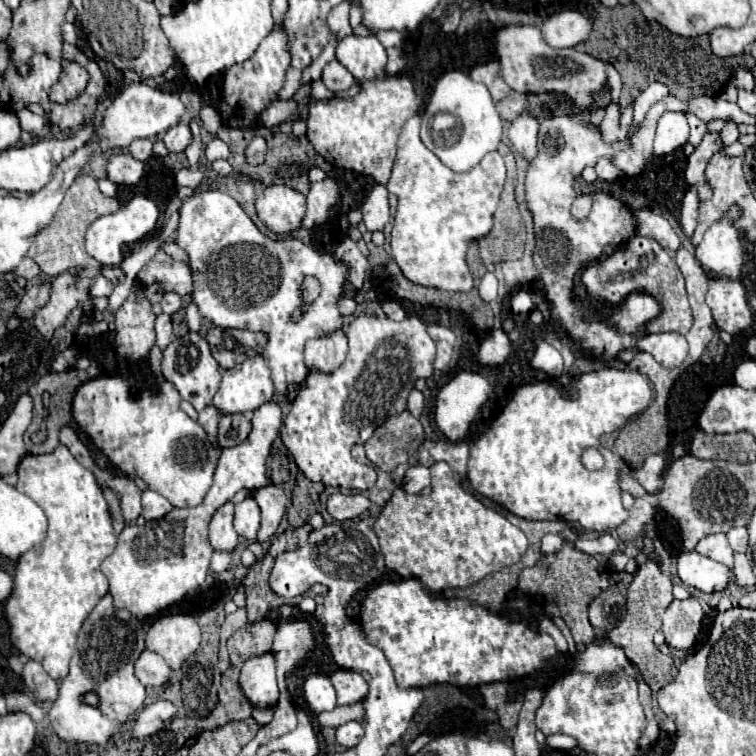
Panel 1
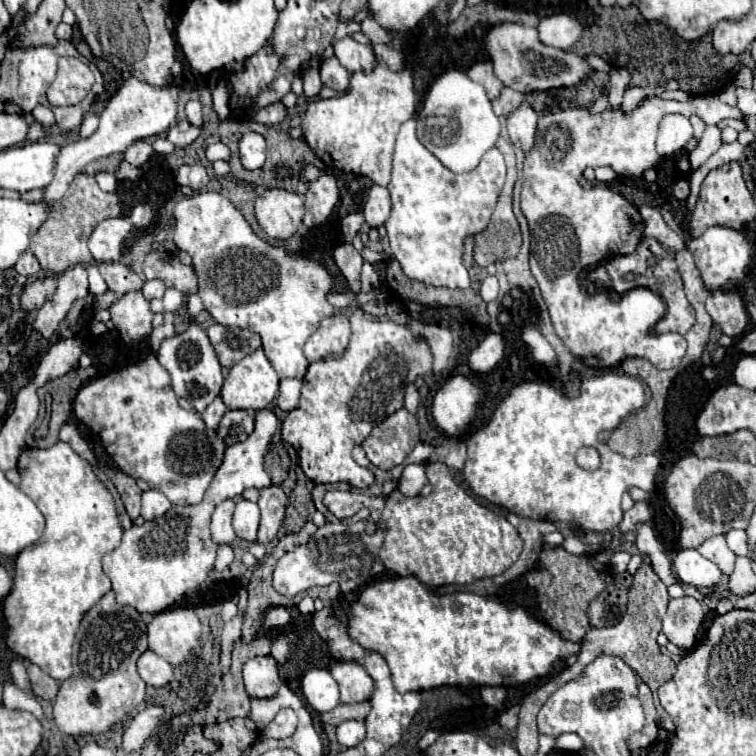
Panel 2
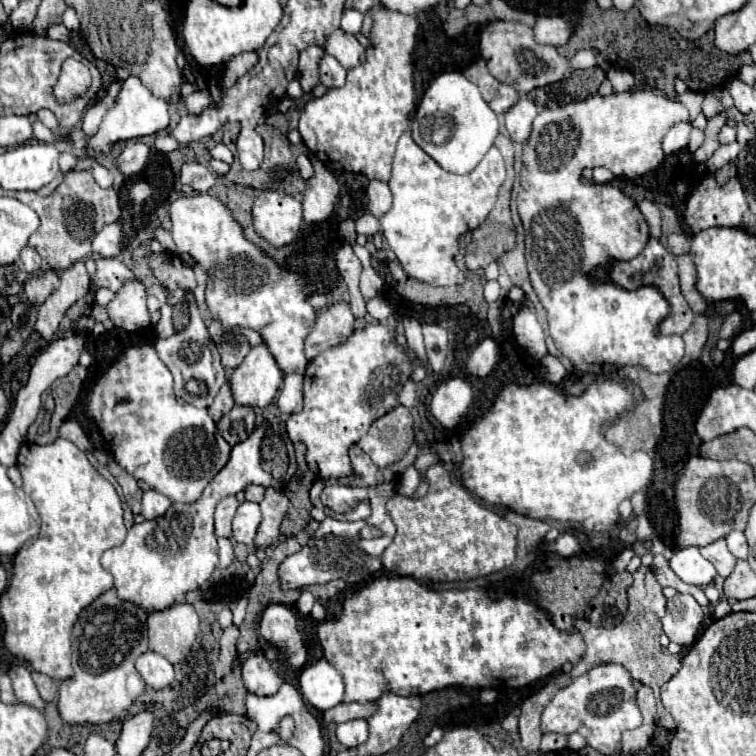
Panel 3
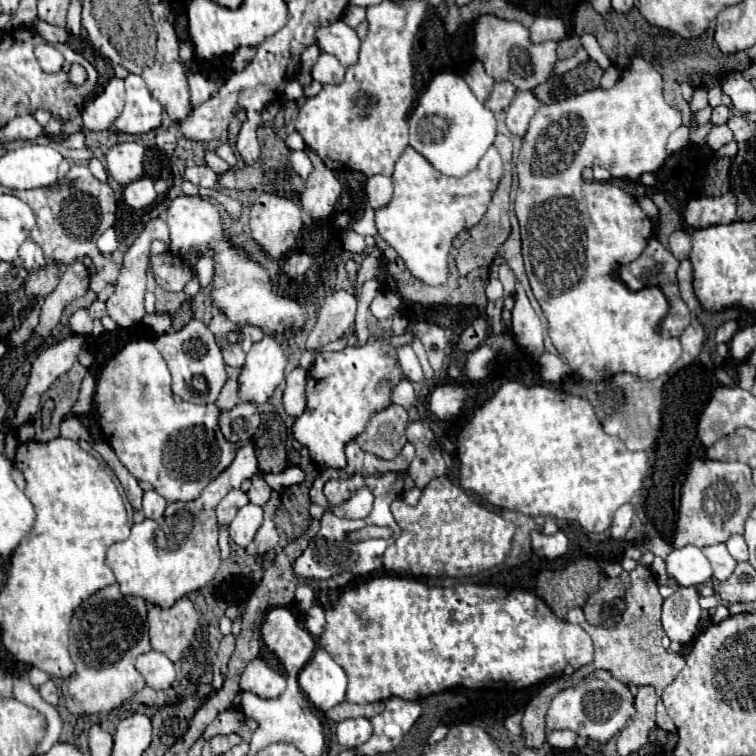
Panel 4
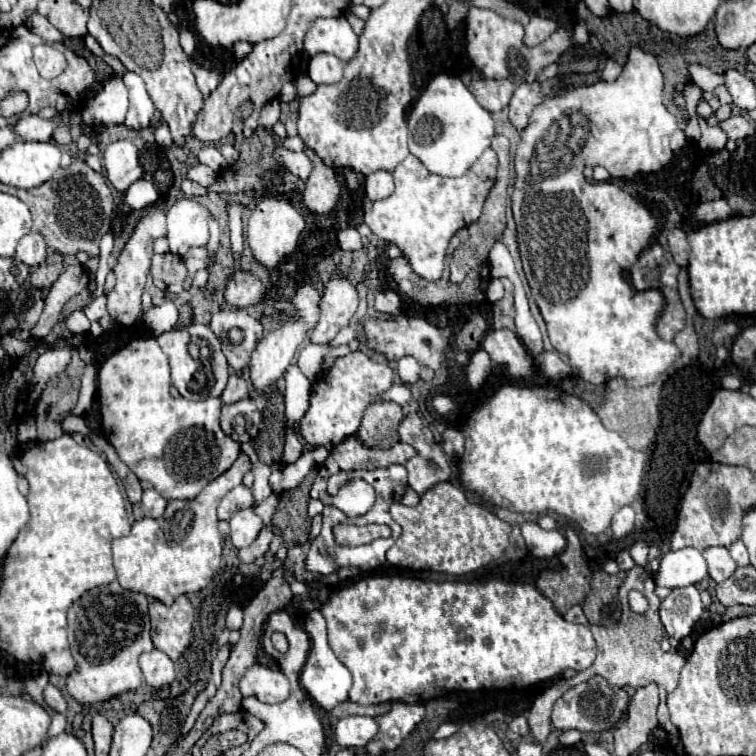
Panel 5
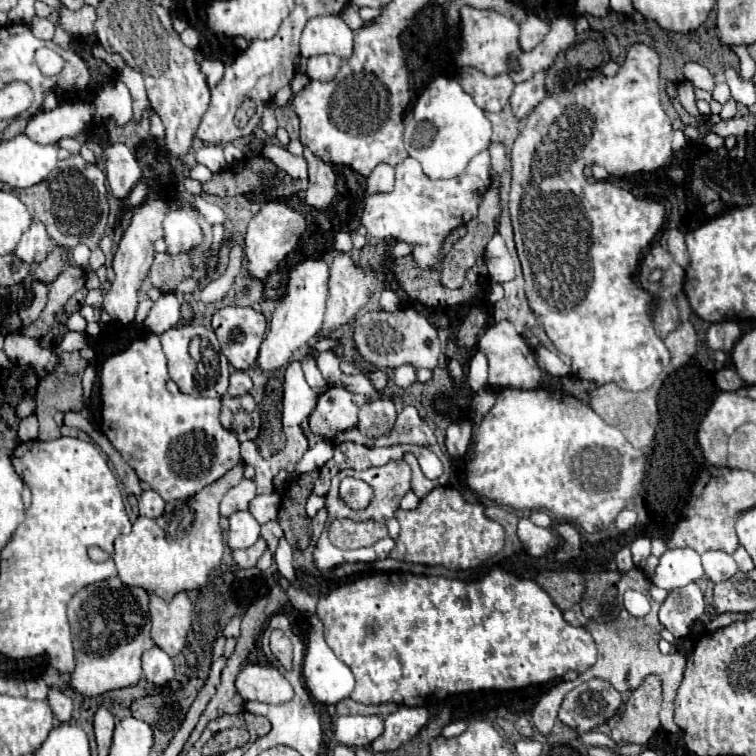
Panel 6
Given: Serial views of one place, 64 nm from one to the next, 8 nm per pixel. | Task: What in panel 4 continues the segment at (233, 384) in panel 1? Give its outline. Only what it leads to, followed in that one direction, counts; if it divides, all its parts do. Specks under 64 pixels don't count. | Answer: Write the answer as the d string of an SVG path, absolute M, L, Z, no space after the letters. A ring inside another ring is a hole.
M266 334L254 344L240 372L240 398L264 404L274 388L284 382L284 372L290 360L290 344L284 334Z

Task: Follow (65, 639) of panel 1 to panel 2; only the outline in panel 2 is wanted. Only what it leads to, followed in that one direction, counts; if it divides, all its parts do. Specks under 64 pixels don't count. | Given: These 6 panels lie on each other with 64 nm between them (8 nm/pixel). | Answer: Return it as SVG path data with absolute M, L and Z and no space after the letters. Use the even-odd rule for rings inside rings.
M58 440L54 446L44 450L26 448L18 460L18 472L22 476L20 490L28 494L44 514L46 528L42 538L36 544L24 548L16 558L14 586L12 592L4 598L4 618L8 622L6 646L14 654L40 666L54 680L62 682L72 676L72 640L84 612L88 612L88 608L92 608L92 604L112 588L112 582L104 574L100 562L106 552L120 546L124 528L120 524L112 492L98 480L88 460L78 456L70 444Z

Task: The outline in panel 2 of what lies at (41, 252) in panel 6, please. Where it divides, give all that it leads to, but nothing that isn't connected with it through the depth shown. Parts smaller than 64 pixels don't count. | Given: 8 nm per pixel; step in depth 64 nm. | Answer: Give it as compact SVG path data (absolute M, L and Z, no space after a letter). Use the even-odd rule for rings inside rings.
M24 252L22 256L20 256L20 260L16 262L16 266L14 266L22 276L36 276L36 274L40 274L40 262L36 260L36 256L32 254L32 252Z

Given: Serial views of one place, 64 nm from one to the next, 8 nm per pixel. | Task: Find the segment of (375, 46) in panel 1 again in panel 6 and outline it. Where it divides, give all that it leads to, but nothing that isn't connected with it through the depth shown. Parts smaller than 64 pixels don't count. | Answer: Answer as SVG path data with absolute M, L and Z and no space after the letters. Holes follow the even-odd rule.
M338 16L310 18L300 36L302 56L336 54L348 58L352 54L352 30Z

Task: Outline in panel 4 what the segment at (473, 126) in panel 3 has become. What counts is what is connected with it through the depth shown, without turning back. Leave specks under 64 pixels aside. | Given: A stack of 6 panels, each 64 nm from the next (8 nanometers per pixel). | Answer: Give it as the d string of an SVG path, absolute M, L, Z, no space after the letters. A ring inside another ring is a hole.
M442 72L434 76L410 114L410 146L446 176L464 176L476 168L478 160L492 146L494 136L494 114L476 100L466 80L458 74Z

